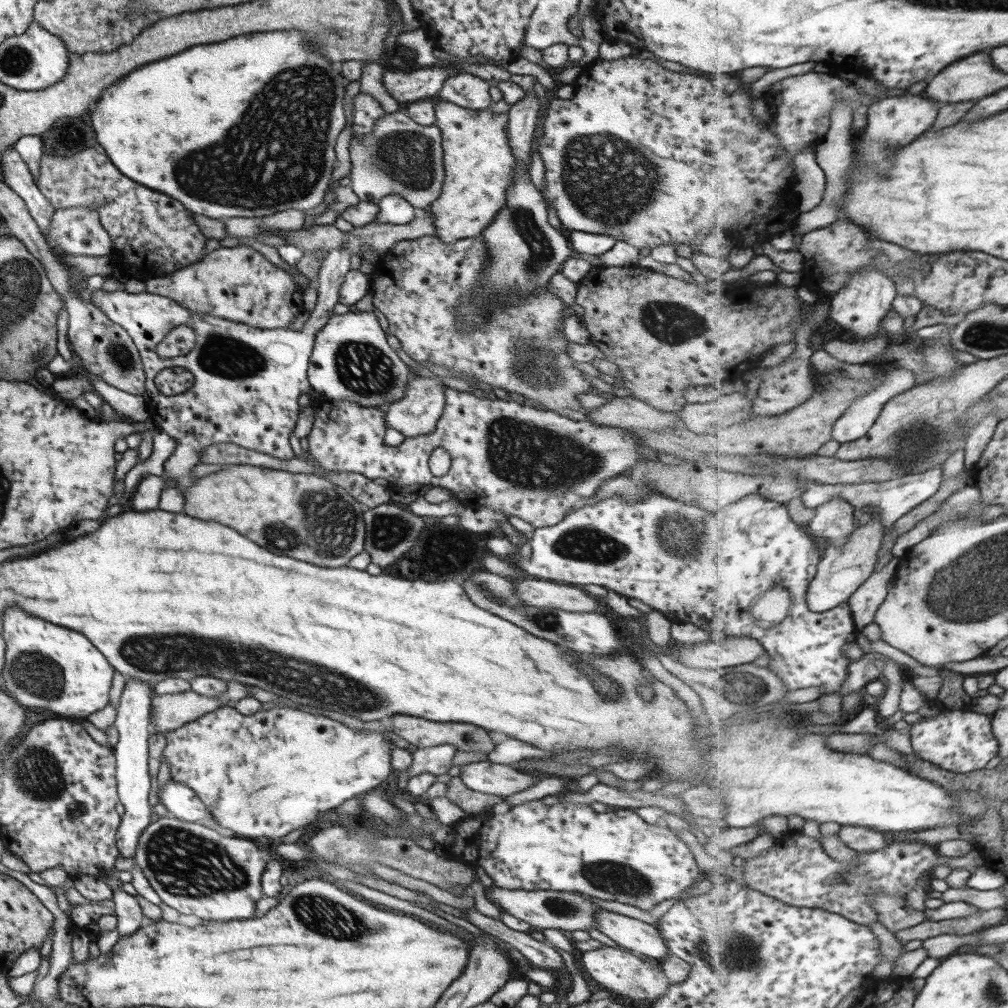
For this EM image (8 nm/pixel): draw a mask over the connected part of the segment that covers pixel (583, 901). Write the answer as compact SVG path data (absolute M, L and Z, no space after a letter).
M492 884L490 888L485 889L485 897L503 908L506 913L528 922L531 926L541 929L556 929L566 934L575 930L586 931L588 928L595 927L595 914L602 910L588 897L582 897L581 893L576 892L505 889Z

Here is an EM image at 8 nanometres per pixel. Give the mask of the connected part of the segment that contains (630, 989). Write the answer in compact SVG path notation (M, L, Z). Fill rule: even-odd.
M604 945L595 950L584 951L582 962L592 980L609 992L628 996L634 1001L650 1000L650 1002L654 1002L665 996L671 986L658 961L646 962L638 954L620 948Z

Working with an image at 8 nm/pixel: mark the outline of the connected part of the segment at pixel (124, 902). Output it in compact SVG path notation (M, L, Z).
M121 887L113 890L115 915L118 919L117 930L121 936L134 934L146 920L142 907L134 895L126 893Z

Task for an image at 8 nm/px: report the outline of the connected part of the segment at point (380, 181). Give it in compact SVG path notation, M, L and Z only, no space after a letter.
M402 112L388 113L374 124L370 135L360 135L352 139L349 148L351 170L348 188L354 191L360 201L377 205L382 197L397 194L408 201L416 210L428 210L442 192L444 174L444 154L442 134L438 126L422 126Z

